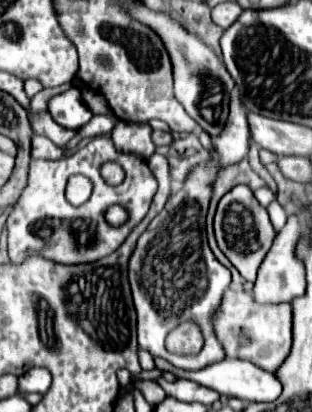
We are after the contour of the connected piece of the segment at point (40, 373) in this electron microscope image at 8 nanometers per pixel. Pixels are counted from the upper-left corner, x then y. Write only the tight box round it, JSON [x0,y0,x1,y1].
[18,368,52,394]

